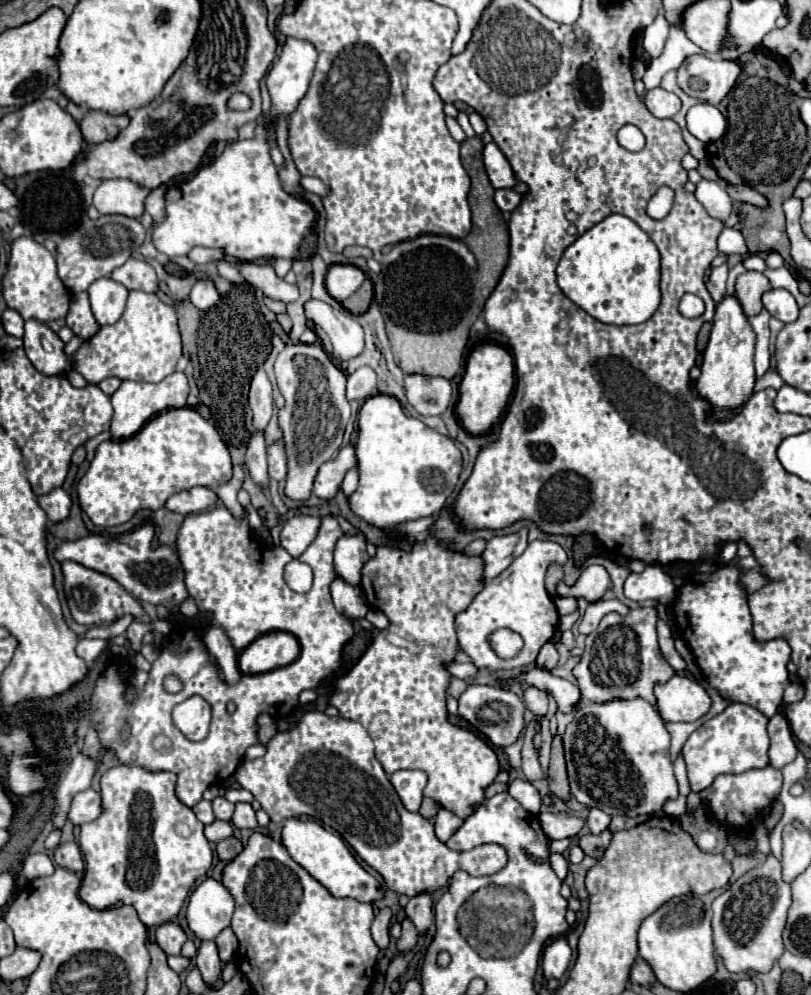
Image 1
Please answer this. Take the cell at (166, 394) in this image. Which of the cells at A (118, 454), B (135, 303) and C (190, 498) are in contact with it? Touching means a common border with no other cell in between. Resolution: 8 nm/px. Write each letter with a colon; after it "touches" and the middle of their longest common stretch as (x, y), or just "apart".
A: touches (146, 422)
B: touches (149, 381)
C: apart

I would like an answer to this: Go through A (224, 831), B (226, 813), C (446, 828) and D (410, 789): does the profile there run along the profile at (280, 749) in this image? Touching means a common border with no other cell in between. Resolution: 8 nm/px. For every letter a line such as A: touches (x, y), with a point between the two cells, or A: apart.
A: apart
B: apart
C: touches (436, 833)
D: touches (399, 796)

